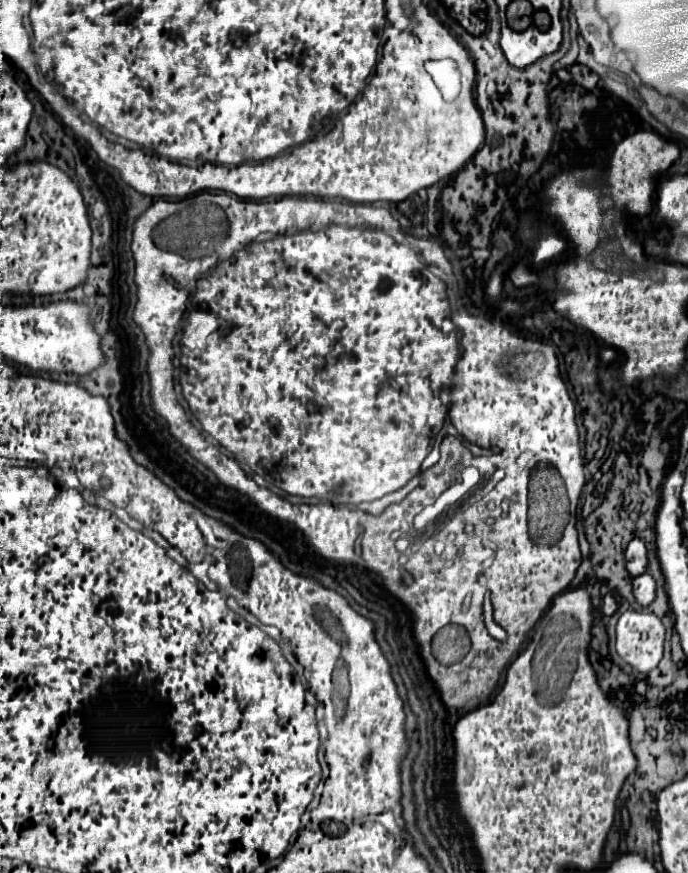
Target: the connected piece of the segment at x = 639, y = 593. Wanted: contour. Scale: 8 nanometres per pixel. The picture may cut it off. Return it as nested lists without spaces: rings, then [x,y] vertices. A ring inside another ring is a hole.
[[[643,573],[633,579],[633,595],[639,601],[639,605],[647,607],[655,599],[655,581],[649,573]]]

